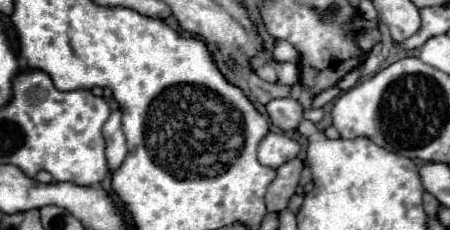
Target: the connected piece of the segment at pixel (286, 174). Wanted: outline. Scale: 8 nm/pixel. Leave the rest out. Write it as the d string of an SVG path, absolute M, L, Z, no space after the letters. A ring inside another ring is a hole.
M292 159L290 163L284 163L278 167L276 179L270 183L266 193L266 209L268 213L282 213L288 207L290 197L296 193L296 185L300 181L302 173L302 161Z

